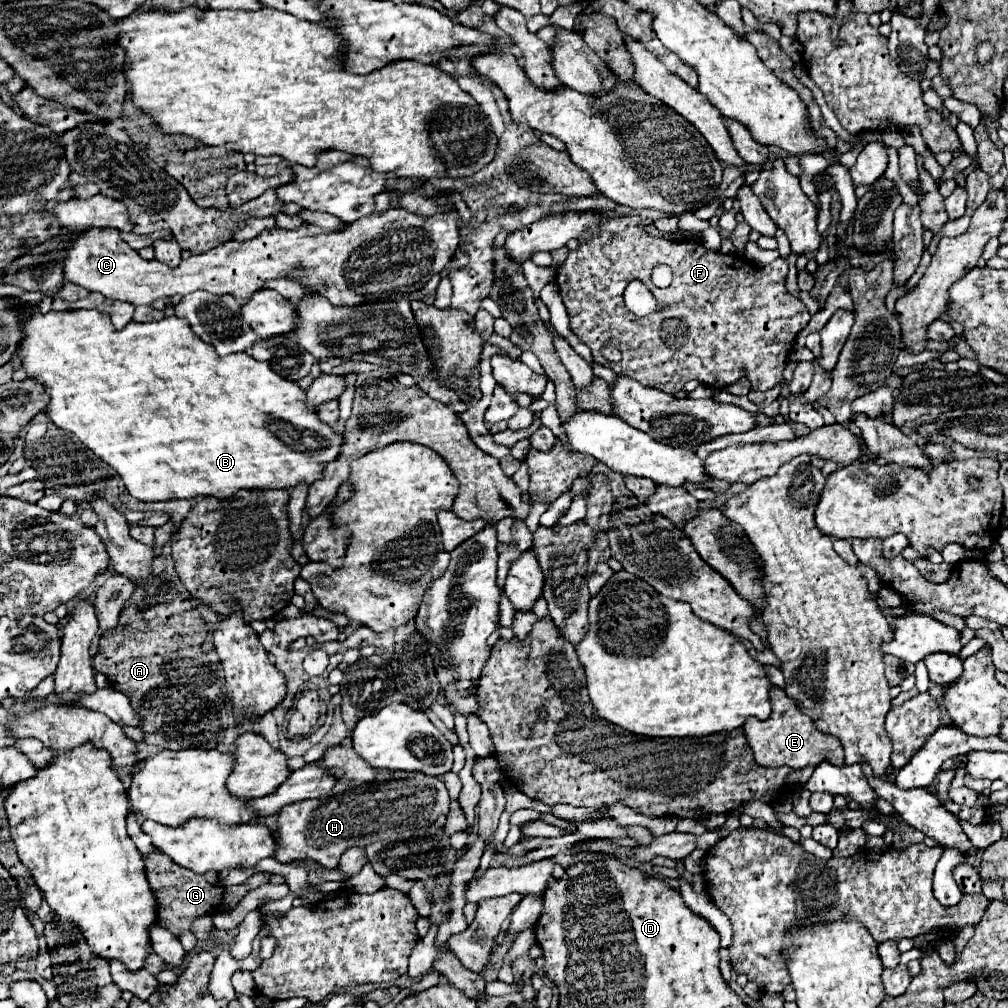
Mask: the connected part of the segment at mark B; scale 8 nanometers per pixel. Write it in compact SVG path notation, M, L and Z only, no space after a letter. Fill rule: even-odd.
M38 306L24 310L24 340L18 348L20 362L26 368L28 376L40 380L40 384L46 386L46 392L52 396L48 404L48 418L62 430L72 432L84 442L98 458L102 458L106 464L110 464L116 474L126 482L128 492L142 500L142 502L160 502L160 500L172 500L172 498L196 498L196 496L212 496L216 500L228 500L238 490L270 490L270 488L282 488L290 490L298 484L310 486L314 480L322 476L324 464L332 462L340 456L340 446L344 442L342 434L334 432L332 426L324 424L316 408L306 404L306 392L290 380L284 380L276 372L272 372L270 364L258 362L248 354L228 354L218 356L212 344L202 342L188 326L188 320L184 318L164 318L160 322L148 322L138 324L130 322L126 328L116 330L110 324L110 318L106 314L100 314L98 310L66 310L66 312L48 312L40 314Z

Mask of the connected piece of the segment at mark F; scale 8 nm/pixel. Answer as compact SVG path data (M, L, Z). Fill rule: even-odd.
M634 214L634 216L612 218L612 220L608 220L608 224L604 224L604 228L600 228L600 232L596 232L596 236L580 236L580 240L578 240L580 246L578 246L576 250L572 250L572 252L568 254L568 258L564 260L564 264L556 270L556 284L558 284L558 288L560 288L562 302L564 302L566 310L568 310L568 316L570 316L570 330L592 350L592 356L594 356L596 364L602 364L602 366L606 366L606 368L612 368L618 376L634 378L634 380L638 380L640 384L650 386L650 388L658 388L658 390L662 390L662 392L666 392L666 394L676 394L676 392L680 392L682 386L684 386L688 380L698 380L700 384L706 384L706 386L716 388L716 390L722 390L724 386L730 386L730 384L734 384L734 382L740 380L740 378L748 378L750 384L752 384L752 390L760 390L760 392L766 392L766 390L778 386L778 384L782 382L782 370L784 370L784 366L786 366L786 360L788 360L788 354L790 354L790 350L792 350L792 344L794 344L798 332L810 322L810 312L808 312L808 308L802 304L802 300L798 300L798 298L794 298L792 294L788 294L788 290L786 290L786 286L784 286L786 274L788 274L788 264L786 264L786 260L784 260L784 258L778 258L778 260L774 260L772 264L760 268L760 266L752 264L748 258L744 258L742 254L722 254L722 252L706 250L698 240L688 240L688 242L682 240L682 242L676 242L676 240L666 240L666 238L652 238L652 236L650 236L640 224L636 224L636 222L638 222L638 216L636 216L636 214ZM658 264L668 264L668 266L672 268L674 280L672 280L670 288L664 288L664 290L662 290L662 288L656 288L656 286L652 284L650 272L652 272L652 268L658 266ZM632 280L640 280L640 282L658 298L658 302L666 304L666 310L654 312L654 314L650 314L650 316L646 316L646 318L636 318L632 312L624 310L622 294L624 294L624 288L628 286L628 282L632 282ZM604 344L616 346L616 348L622 352L624 360L620 360L618 364L610 364L606 358L602 358L600 350L602 350Z

